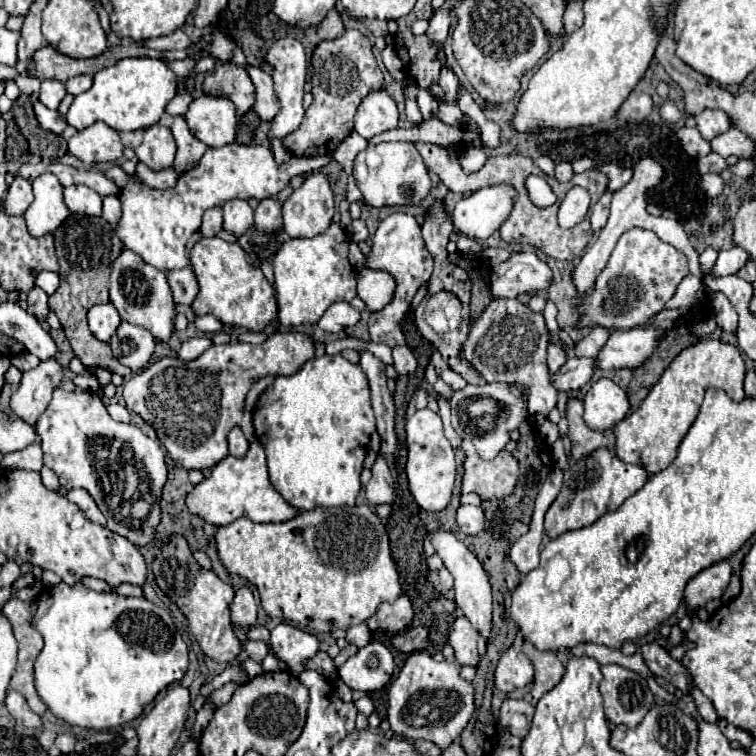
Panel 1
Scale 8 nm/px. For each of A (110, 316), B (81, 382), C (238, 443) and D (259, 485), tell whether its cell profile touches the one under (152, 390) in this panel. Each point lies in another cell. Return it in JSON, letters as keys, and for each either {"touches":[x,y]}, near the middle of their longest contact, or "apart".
{"A":"apart","B":"apart","C":{"touches":[241,431]},"D":{"touches":[217,462]}}

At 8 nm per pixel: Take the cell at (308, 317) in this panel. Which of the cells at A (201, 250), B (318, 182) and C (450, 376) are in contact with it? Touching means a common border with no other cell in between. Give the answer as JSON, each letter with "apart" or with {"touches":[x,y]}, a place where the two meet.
{"A":{"touches":[276,301]},"B":{"touches":[309,237]},"C":"apart"}

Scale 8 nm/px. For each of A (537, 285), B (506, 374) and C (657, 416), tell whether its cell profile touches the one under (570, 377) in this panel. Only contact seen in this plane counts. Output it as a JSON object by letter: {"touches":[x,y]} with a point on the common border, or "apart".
{"A":"apart","B":{"touches":[553,384]},"C":"apart"}

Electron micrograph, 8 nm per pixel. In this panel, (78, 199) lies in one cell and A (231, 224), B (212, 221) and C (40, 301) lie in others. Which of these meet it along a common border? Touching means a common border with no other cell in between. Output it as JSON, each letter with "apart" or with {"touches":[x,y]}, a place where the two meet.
{"A":"apart","B":"apart","C":"apart"}

